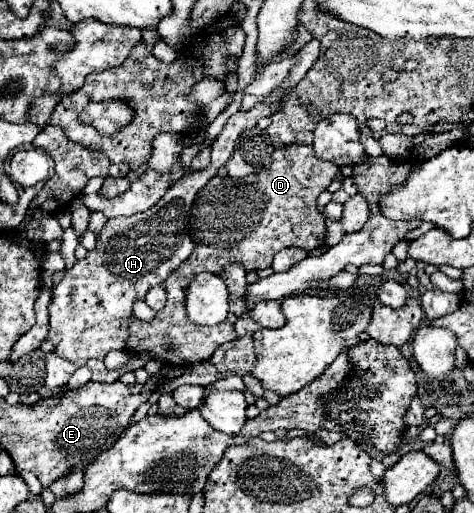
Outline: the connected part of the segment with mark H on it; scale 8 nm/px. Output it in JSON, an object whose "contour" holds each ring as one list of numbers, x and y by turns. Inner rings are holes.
{"contour":[[311,39,297,51,297,63,291,67,289,77,273,89,265,101,259,101,249,111,239,111,229,117,219,137,213,141,211,165,201,171,191,171,177,183,173,183,167,193,143,213,131,217,113,217,105,223,103,231,97,235,97,247,87,253,85,259,77,261,69,269,63,281,53,289,53,299,49,303,49,333,47,339,55,345,55,353,65,357,75,367,87,365,89,359,103,361,109,351,123,351,129,337,129,319,133,317,133,301,143,299,151,287,161,285,169,273,173,273,195,249,189,237,189,213,195,193,207,185,211,177,217,175,219,167,225,165,233,153,235,141,241,131,257,125,261,117,269,117,281,109,289,93,305,77,307,69,319,57,319,41],[281,91,281,95,277,95]]}

